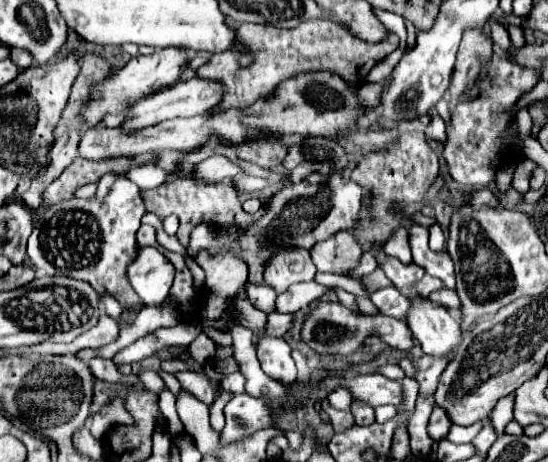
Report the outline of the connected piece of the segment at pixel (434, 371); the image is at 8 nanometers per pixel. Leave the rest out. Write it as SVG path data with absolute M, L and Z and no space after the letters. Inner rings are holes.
M422 354L420 358L408 358L402 356L396 360L396 364L406 372L406 376L414 376L420 384L420 394L434 394L440 374L444 372L448 360L442 356L428 356Z

